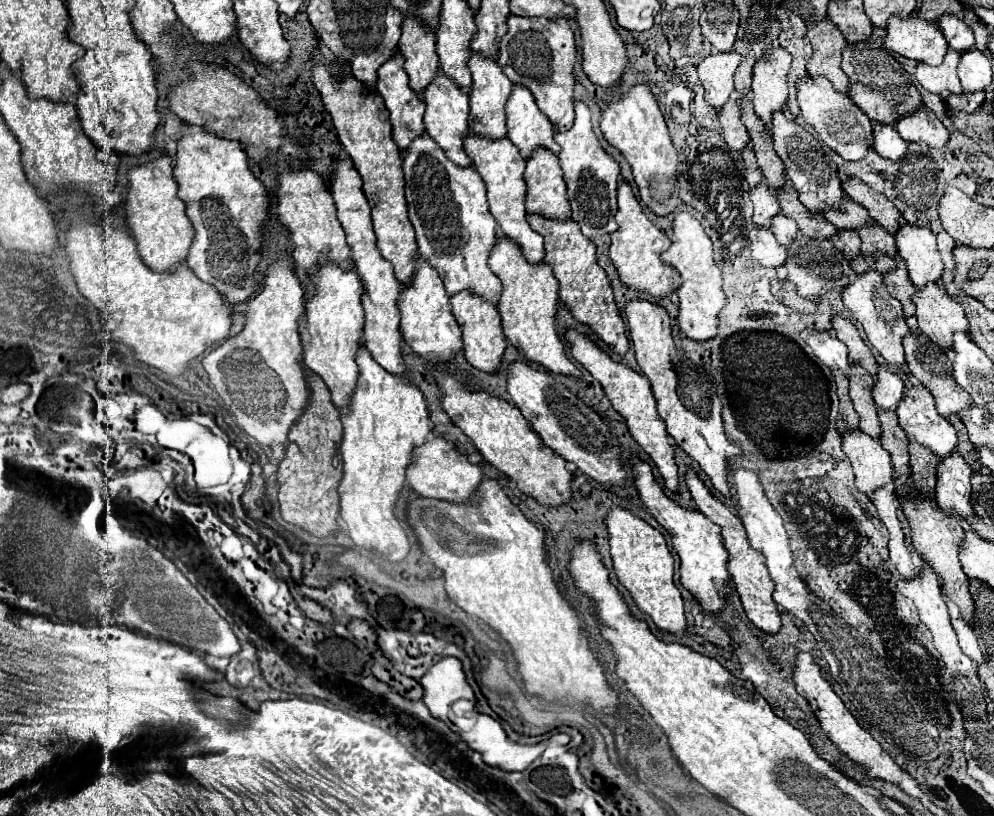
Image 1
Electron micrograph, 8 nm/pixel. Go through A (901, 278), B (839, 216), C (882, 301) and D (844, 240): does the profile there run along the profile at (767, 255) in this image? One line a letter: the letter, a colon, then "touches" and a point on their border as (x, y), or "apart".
A: apart
B: apart
C: apart
D: apart

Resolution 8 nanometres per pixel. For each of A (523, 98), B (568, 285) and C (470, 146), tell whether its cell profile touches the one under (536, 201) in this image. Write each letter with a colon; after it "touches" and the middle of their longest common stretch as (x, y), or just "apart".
A: touches (541, 146)
B: touches (549, 218)
C: touches (525, 187)

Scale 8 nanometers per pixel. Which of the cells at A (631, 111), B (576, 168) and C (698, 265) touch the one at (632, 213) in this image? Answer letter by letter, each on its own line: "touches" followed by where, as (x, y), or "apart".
A: touches (637, 196)
B: touches (617, 209)
C: touches (671, 264)

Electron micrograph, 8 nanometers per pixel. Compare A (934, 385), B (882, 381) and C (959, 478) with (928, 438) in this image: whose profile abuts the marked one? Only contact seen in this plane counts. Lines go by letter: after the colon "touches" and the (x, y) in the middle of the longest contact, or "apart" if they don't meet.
A: touches (935, 402)
B: touches (901, 400)
C: touches (948, 455)

